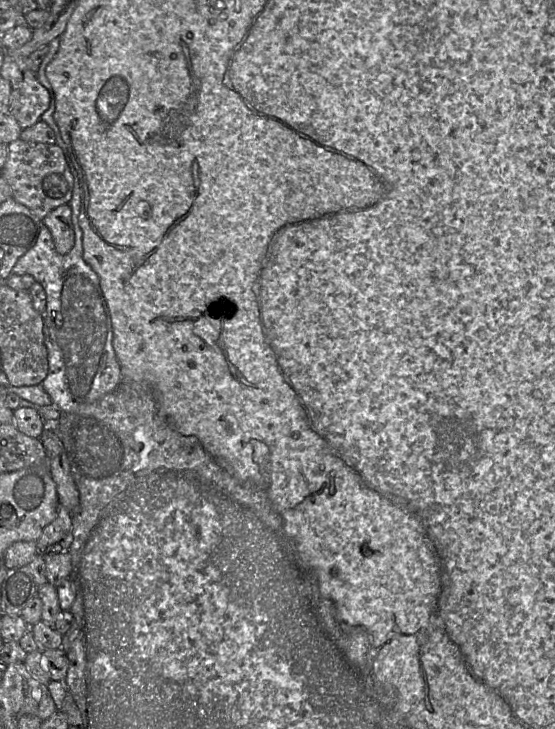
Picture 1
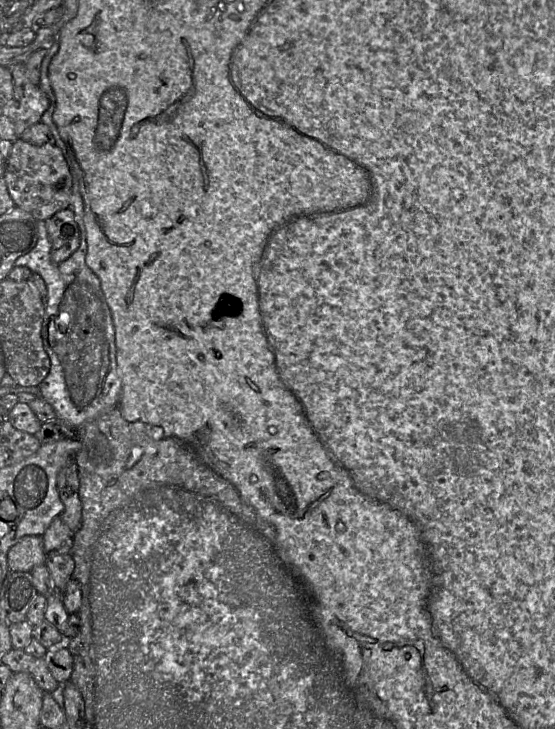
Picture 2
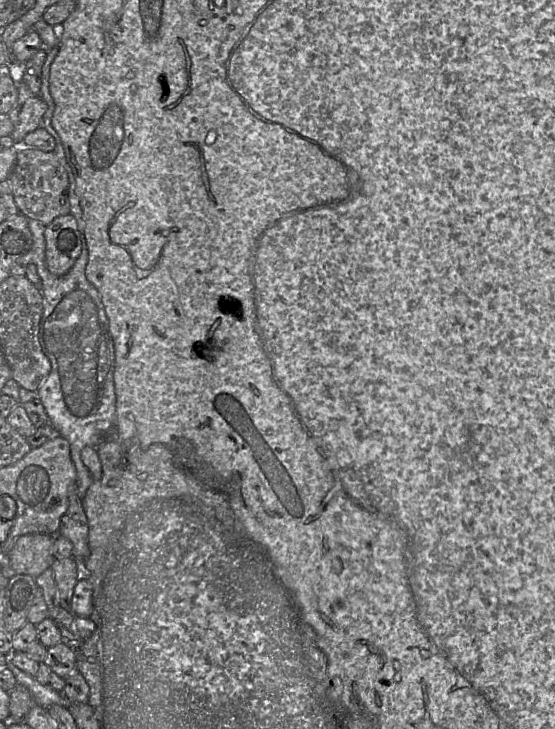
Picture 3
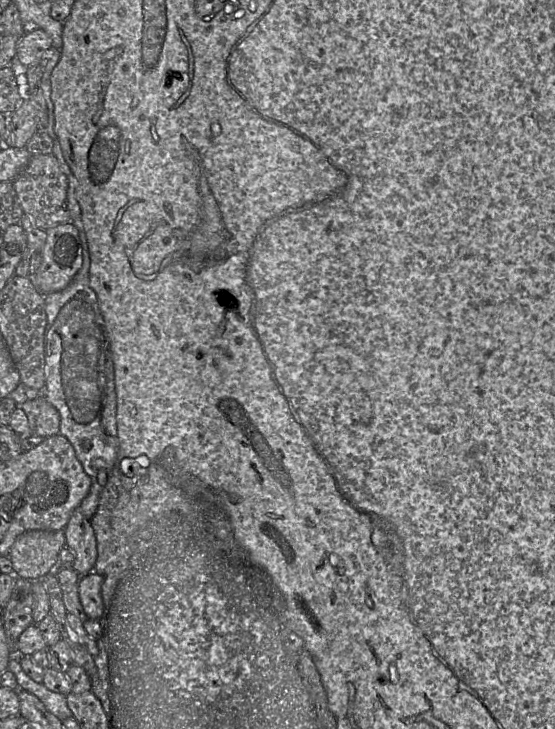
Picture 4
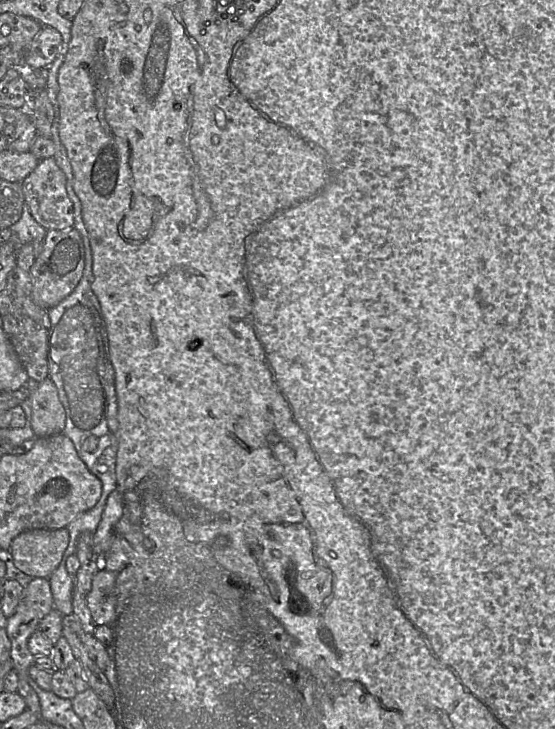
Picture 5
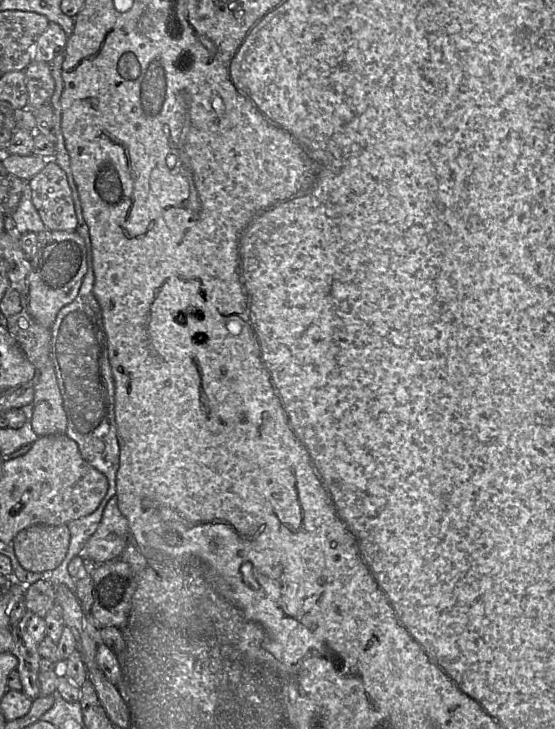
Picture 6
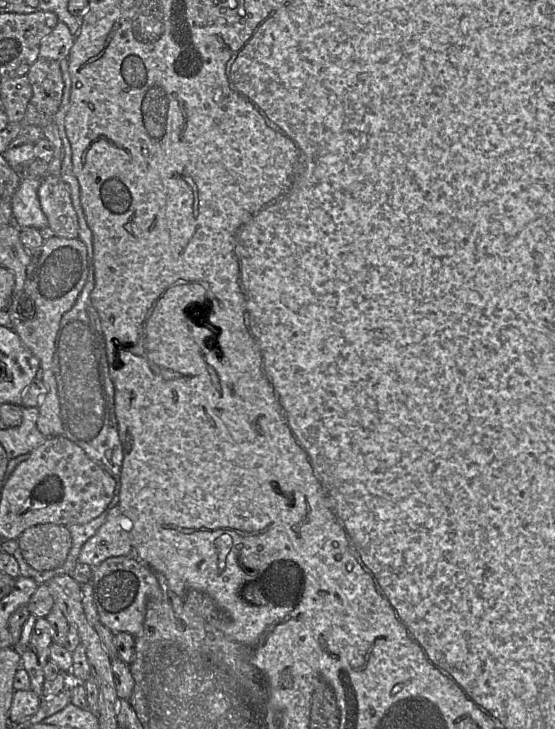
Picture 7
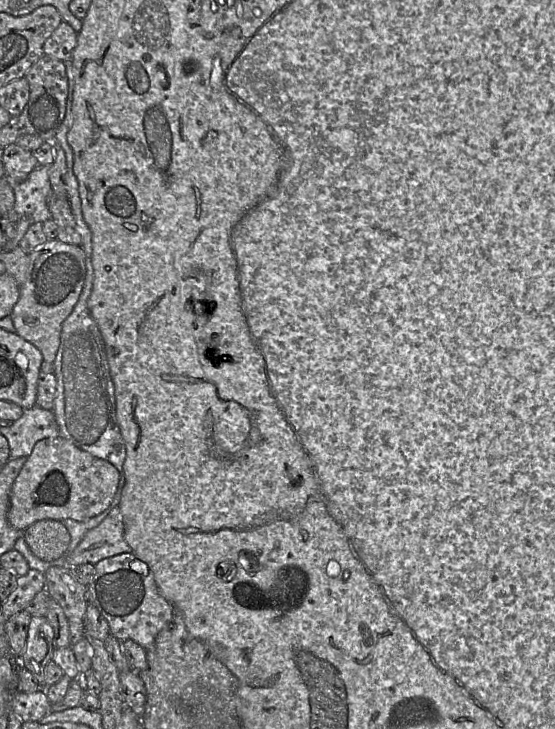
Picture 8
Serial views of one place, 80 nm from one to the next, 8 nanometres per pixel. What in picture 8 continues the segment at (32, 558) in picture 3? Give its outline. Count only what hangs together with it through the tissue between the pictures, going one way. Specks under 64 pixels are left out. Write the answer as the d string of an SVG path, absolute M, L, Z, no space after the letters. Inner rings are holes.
M58 520L35 522L25 529L23 537L32 554L45 562L62 557L70 544L70 534Z

